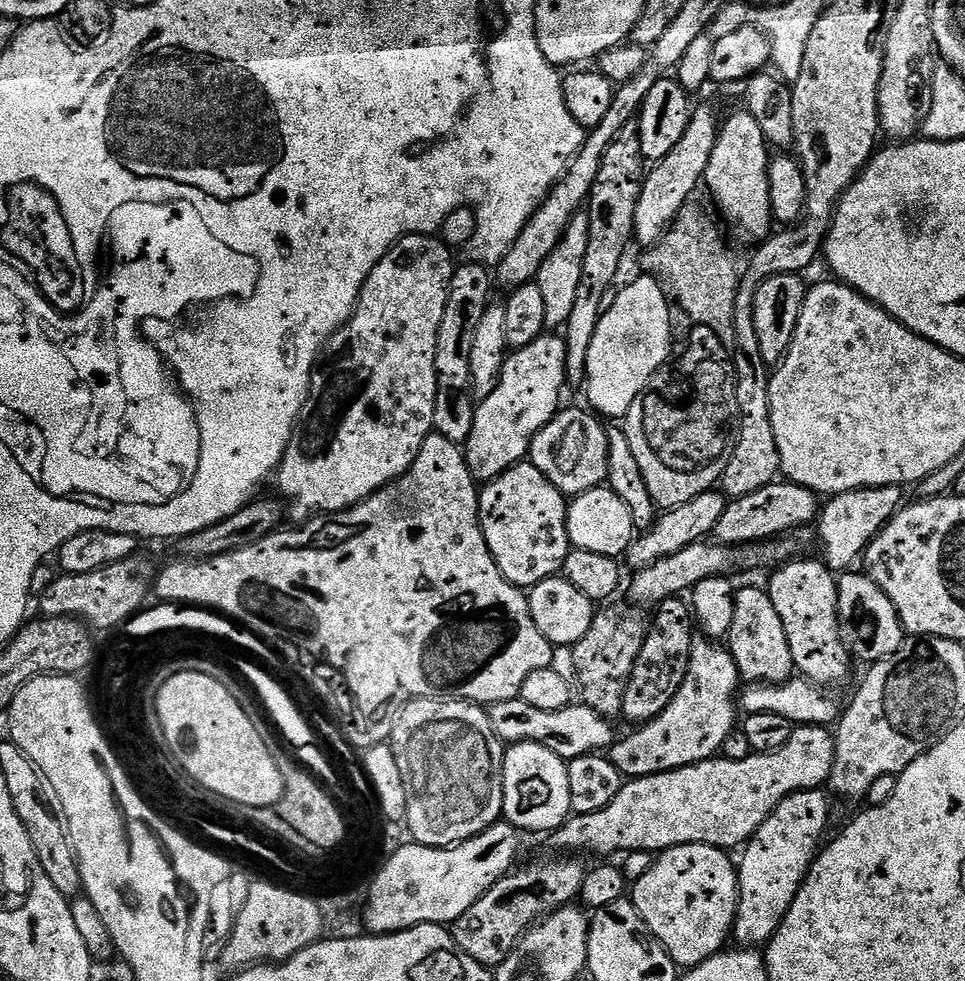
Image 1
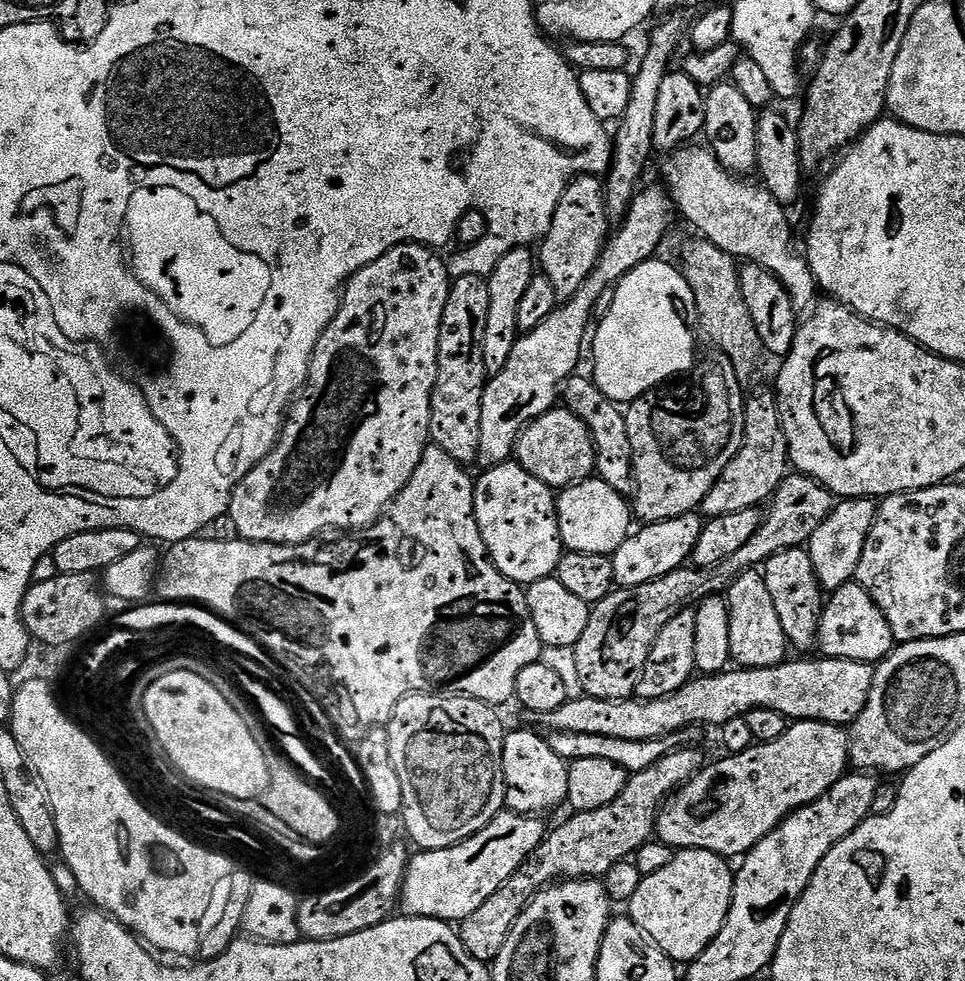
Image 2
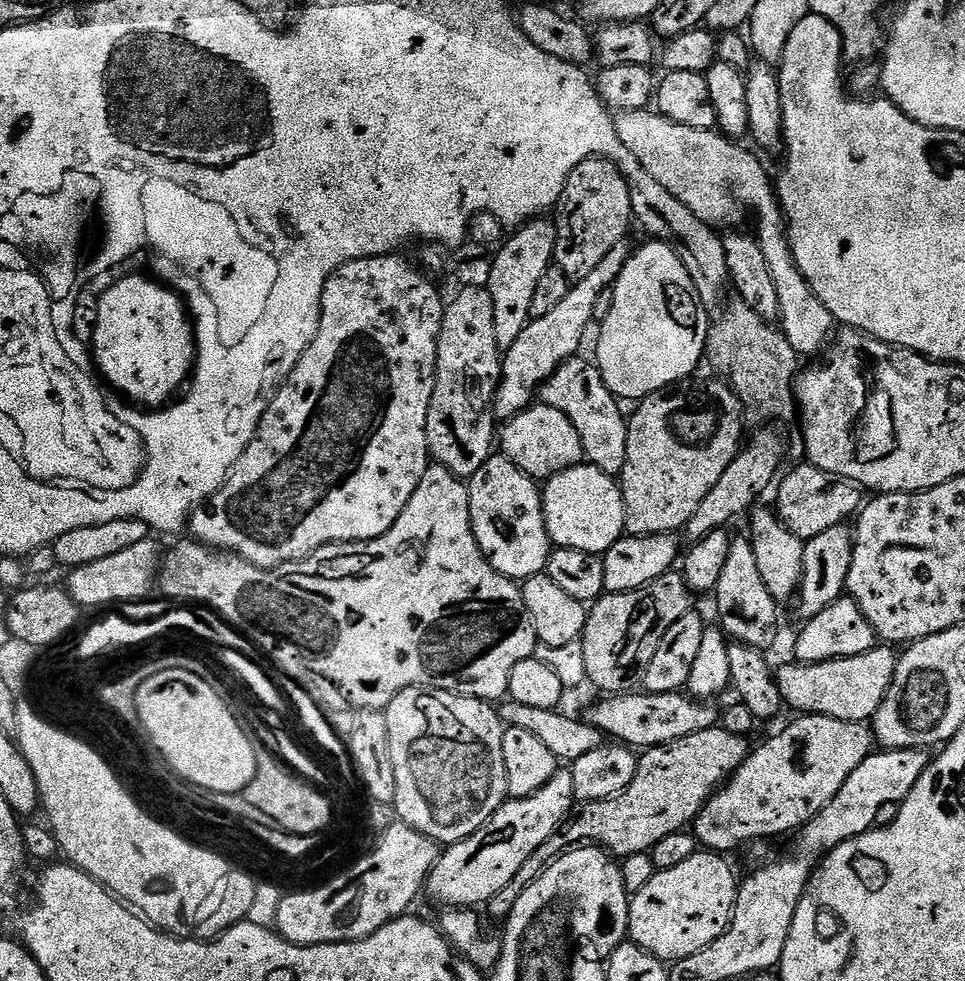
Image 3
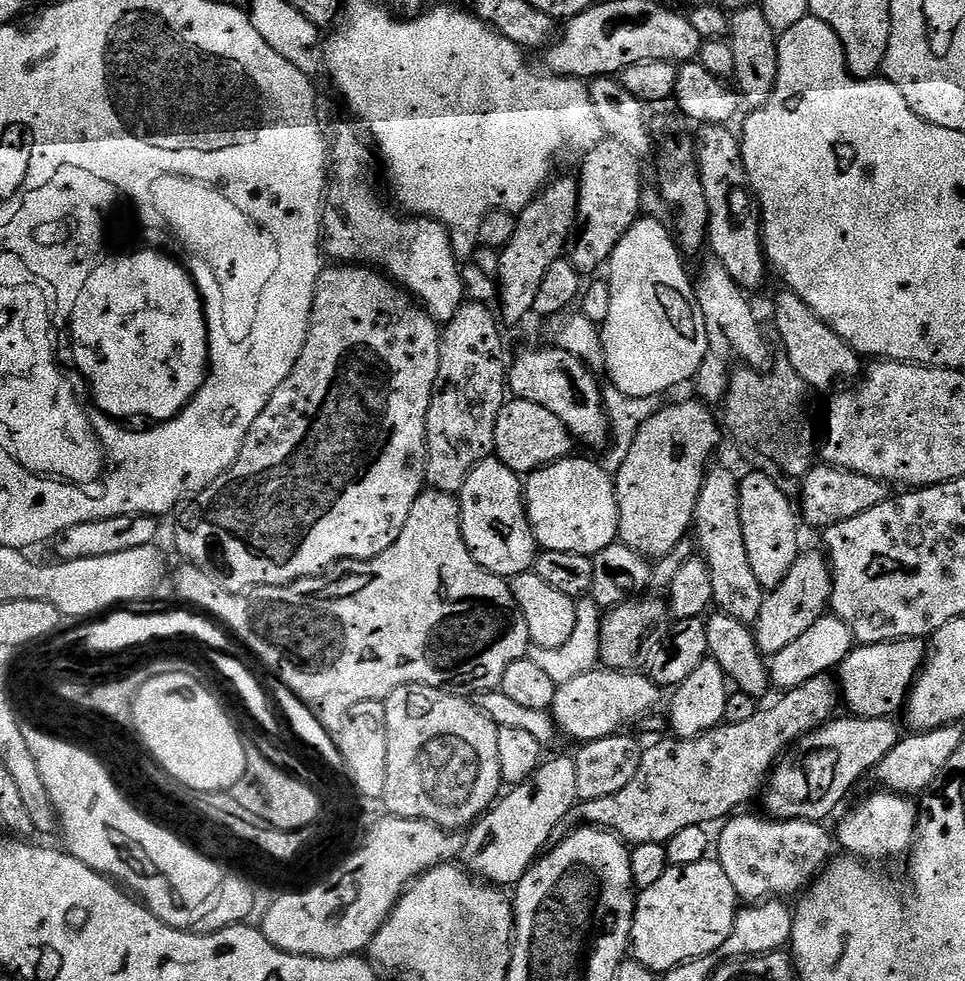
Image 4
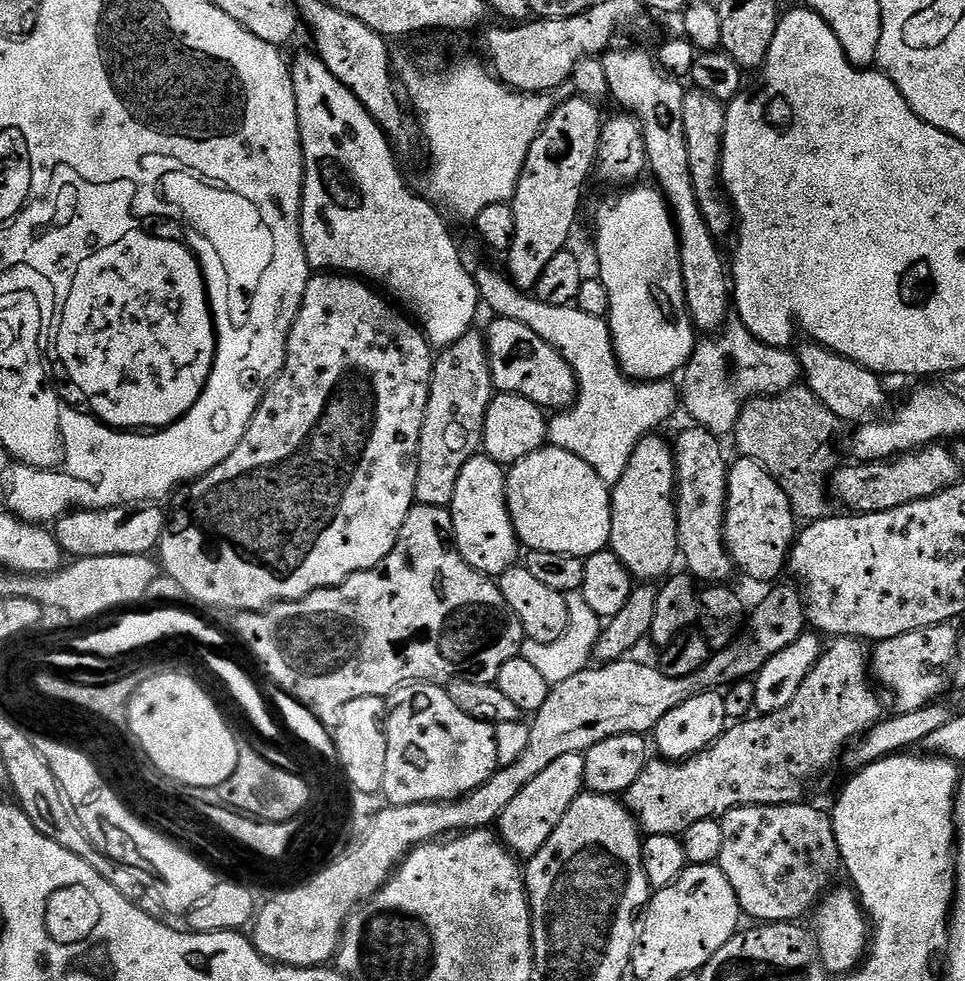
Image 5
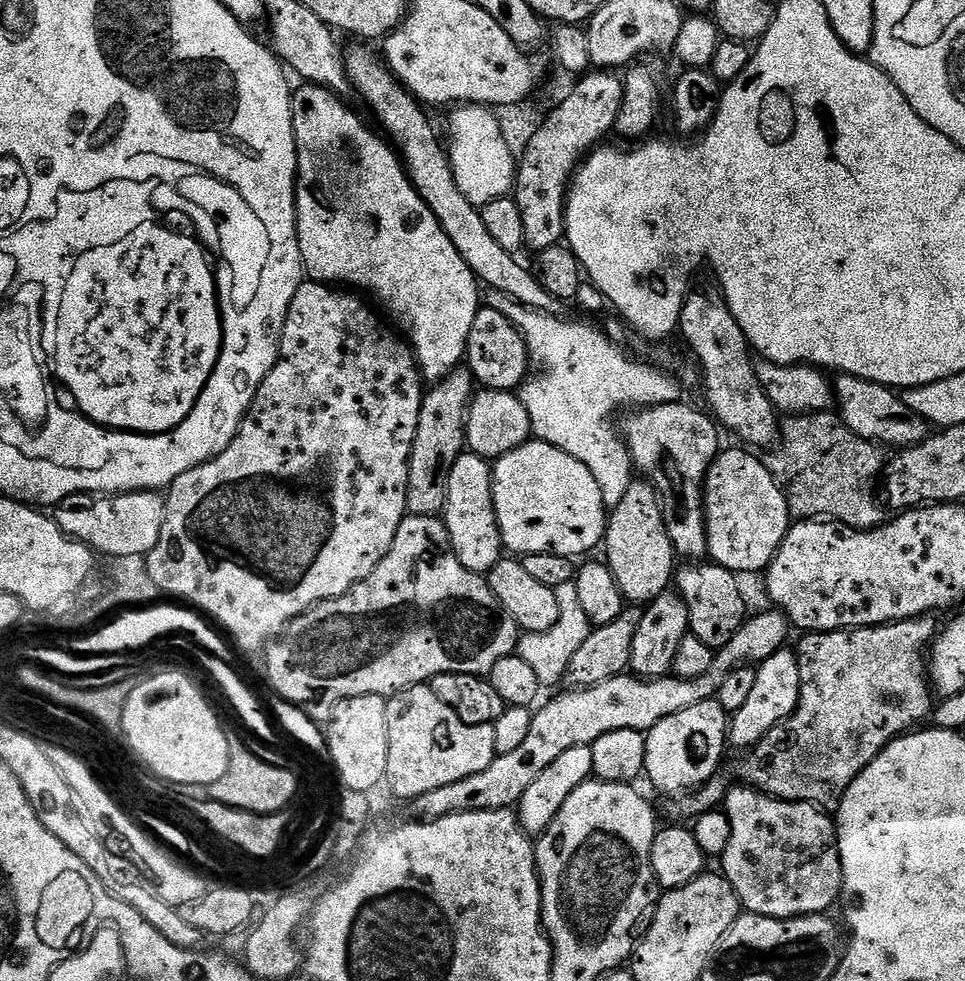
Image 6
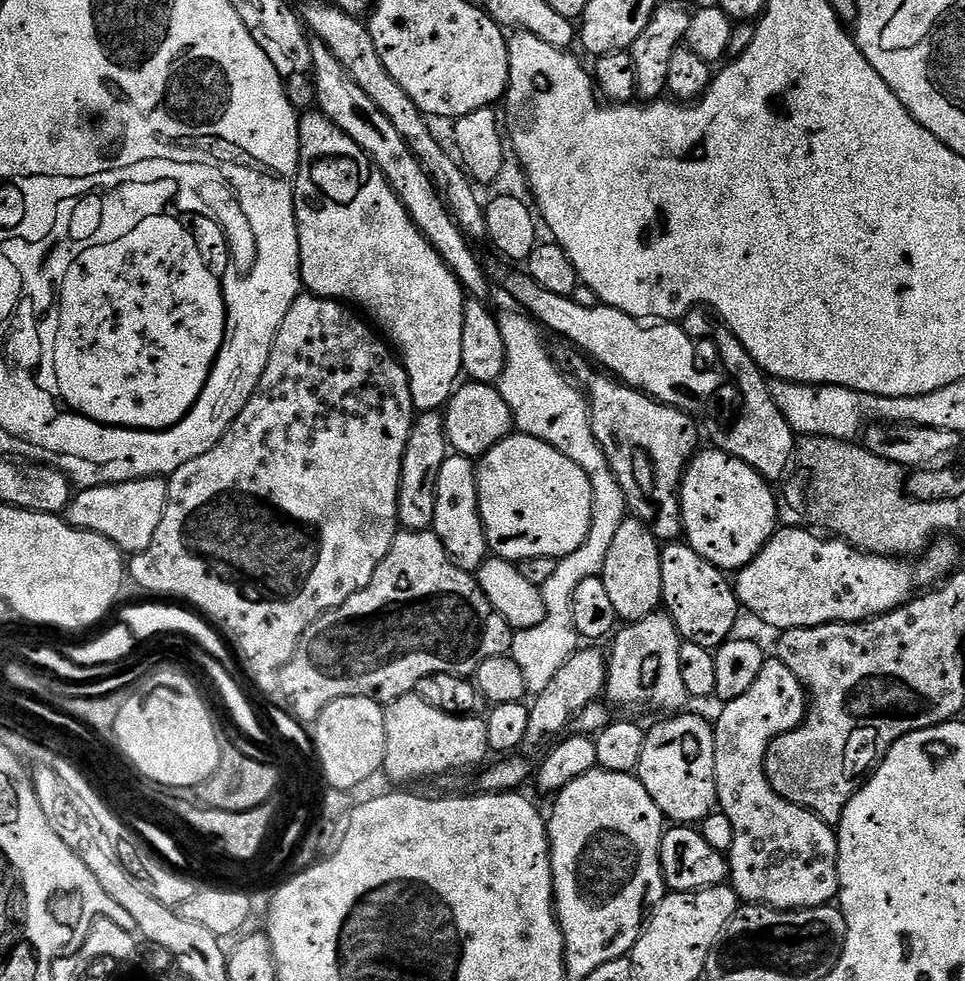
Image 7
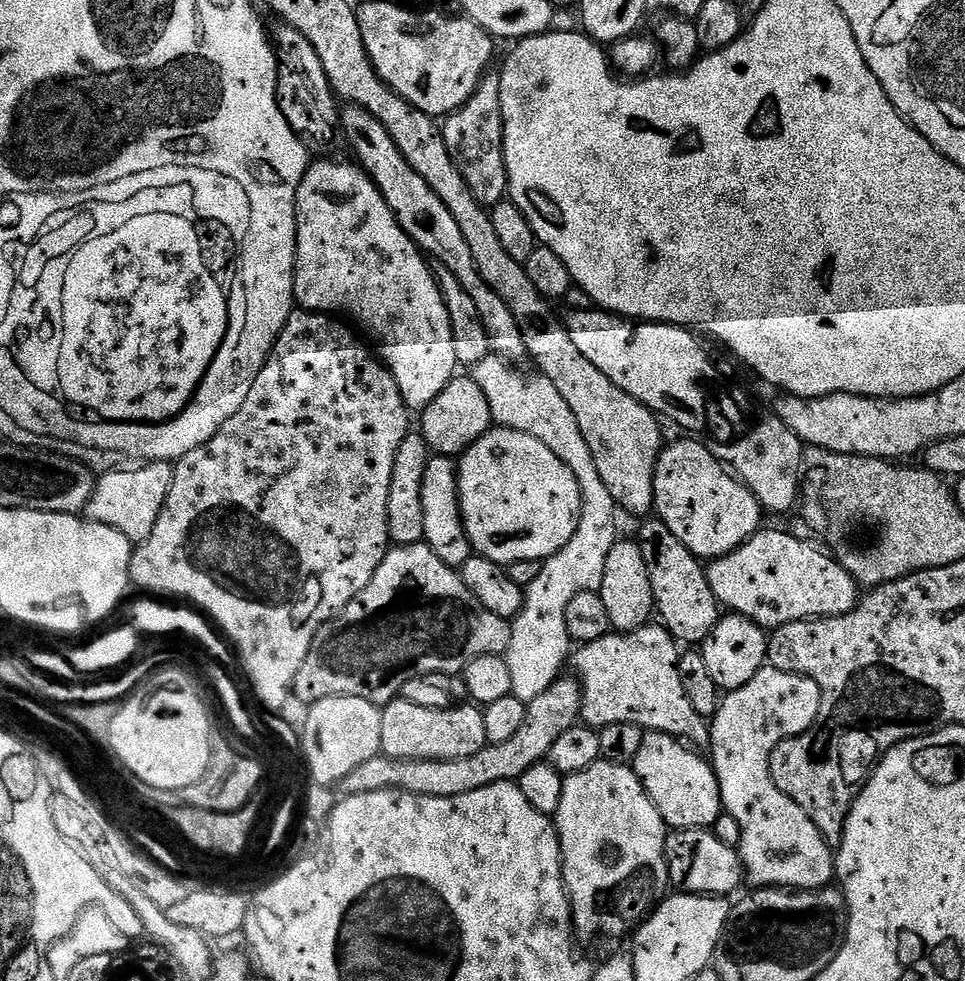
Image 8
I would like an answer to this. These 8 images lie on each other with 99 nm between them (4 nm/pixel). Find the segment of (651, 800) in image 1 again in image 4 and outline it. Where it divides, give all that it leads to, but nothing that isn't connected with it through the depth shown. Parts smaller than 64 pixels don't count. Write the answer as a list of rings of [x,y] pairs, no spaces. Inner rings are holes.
[[[857,716],[835,717],[808,732],[802,739],[797,740],[772,770],[772,775],[766,781],[763,811],[773,820],[818,820],[825,821],[845,798],[852,786],[866,773],[871,773],[882,758],[897,745],[902,738],[893,719],[866,719]]]

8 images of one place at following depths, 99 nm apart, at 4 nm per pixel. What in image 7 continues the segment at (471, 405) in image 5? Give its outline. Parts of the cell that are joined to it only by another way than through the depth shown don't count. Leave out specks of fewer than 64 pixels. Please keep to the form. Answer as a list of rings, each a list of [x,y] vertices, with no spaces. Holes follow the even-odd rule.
[[[422,412],[415,417],[410,438],[402,458],[402,474],[398,490],[398,514],[396,519],[401,529],[410,532],[427,532],[434,522],[436,501],[436,475],[442,462],[450,454],[444,418],[440,412]]]

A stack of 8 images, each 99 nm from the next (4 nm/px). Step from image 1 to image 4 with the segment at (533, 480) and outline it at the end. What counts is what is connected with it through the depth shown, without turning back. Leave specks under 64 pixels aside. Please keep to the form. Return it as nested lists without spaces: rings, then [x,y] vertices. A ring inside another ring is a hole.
[[[495,458],[478,462],[478,466],[468,471],[458,499],[464,541],[478,566],[490,570],[495,576],[511,578],[535,565],[538,545],[528,521],[524,484],[510,466]]]

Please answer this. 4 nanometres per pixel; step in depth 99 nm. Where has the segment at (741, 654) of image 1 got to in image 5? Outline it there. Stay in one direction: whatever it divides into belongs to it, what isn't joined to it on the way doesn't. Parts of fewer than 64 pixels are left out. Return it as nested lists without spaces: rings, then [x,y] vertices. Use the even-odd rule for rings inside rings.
[[[688,426],[688,429],[674,440],[676,460],[676,491],[674,503],[680,516],[678,542],[680,556],[689,573],[697,581],[711,582],[720,586],[734,573],[734,565],[728,548],[724,544],[724,508],[728,505],[729,461],[724,461],[721,437],[710,434],[705,428]]]

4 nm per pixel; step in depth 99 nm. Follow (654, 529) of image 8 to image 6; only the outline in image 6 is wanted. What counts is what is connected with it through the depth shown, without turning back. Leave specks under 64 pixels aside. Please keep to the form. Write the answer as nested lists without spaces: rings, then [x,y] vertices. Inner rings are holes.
[[[692,562],[681,567],[674,576],[674,588],[684,598],[684,605],[688,608],[688,627],[696,630],[699,624],[712,624],[708,629],[699,633],[702,642],[715,645],[716,640],[723,641],[726,633],[731,634],[744,623],[744,596],[740,593],[737,573],[721,564],[711,562]]]

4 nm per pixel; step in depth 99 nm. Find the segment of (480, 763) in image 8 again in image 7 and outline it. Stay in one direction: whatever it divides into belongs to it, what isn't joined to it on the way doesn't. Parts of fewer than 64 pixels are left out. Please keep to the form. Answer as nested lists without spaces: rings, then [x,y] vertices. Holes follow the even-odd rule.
[[[584,646],[575,652],[554,674],[550,686],[542,690],[531,701],[528,713],[530,714],[530,726],[526,730],[526,741],[529,745],[540,744],[551,736],[559,737],[569,731],[570,725],[579,716],[586,706],[597,703],[605,695],[604,686],[608,681],[608,656],[600,649],[600,646]]]

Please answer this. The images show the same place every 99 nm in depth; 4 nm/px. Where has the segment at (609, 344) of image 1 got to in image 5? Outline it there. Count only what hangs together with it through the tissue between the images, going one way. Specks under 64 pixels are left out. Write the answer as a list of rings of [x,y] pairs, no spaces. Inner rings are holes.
[[[632,186],[616,201],[608,200],[596,212],[596,260],[600,263],[598,279],[609,294],[609,310],[606,315],[612,332],[612,349],[624,375],[634,380],[666,380],[676,375],[692,357],[698,343],[698,333],[692,327],[688,307],[684,301],[680,243],[676,237],[667,200],[655,187]]]

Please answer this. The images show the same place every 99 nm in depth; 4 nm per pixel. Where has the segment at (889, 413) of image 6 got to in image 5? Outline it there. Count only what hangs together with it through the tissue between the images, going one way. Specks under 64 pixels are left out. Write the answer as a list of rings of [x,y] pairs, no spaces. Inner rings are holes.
[[[804,342],[798,348],[798,355],[803,383],[818,397],[822,406],[826,406],[826,410],[835,414],[837,421],[849,420],[852,426],[859,426],[875,421],[883,413],[880,411],[884,408],[885,381],[877,373],[815,342]]]

